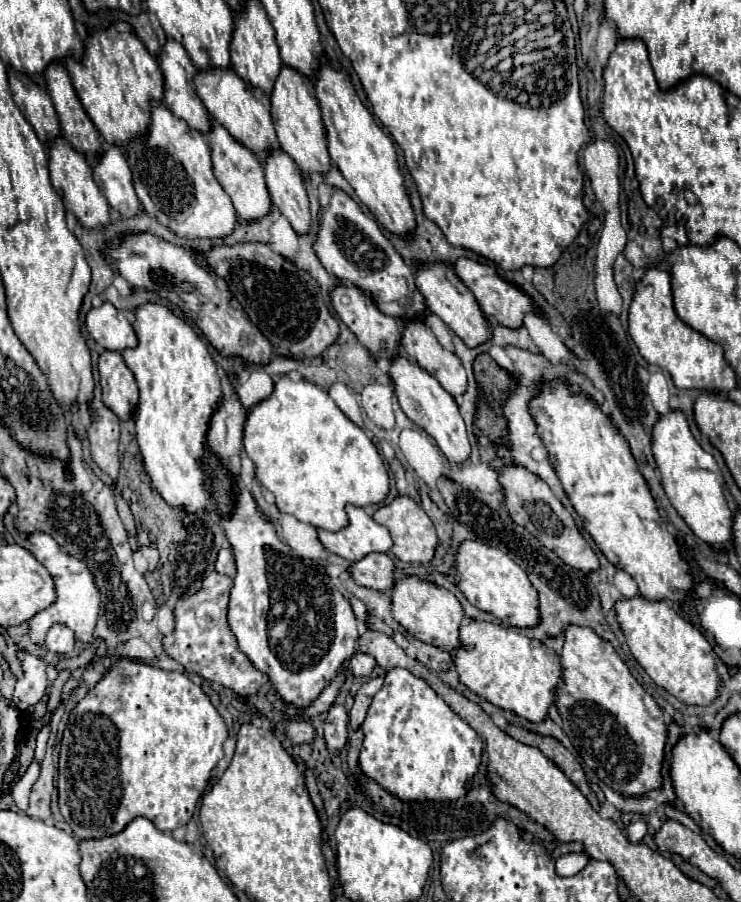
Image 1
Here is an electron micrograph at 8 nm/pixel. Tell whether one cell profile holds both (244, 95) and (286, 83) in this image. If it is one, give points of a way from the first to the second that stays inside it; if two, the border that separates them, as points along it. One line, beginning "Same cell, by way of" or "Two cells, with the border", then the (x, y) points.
Two cells, with the border (270, 98), (271, 114), (276, 128), (279, 148)

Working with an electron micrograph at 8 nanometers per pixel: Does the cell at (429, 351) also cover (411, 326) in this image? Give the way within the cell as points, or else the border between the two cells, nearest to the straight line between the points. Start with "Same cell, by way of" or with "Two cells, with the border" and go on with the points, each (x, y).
Same cell, by way of (423, 336)

